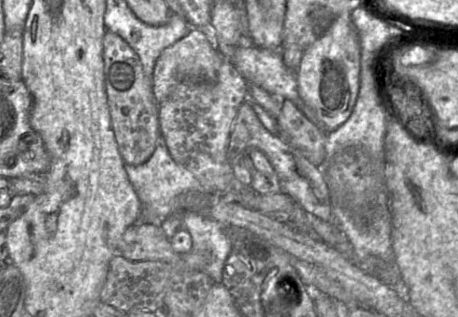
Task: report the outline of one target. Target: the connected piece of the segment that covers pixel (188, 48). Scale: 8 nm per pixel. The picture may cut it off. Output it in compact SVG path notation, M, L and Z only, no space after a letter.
M203 29L191 30L171 46L165 48L159 55L152 75L153 93L158 103L163 102L174 86L184 77L215 80L223 57L217 50L210 36Z

